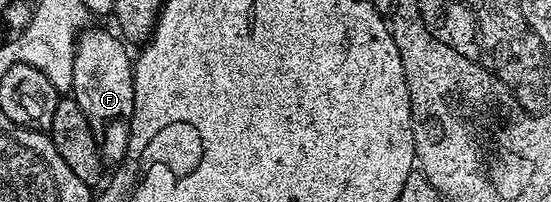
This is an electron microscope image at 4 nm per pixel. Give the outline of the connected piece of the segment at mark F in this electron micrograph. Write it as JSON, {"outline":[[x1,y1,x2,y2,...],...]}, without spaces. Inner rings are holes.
{"outline":[[92,28,81,33,75,46,72,99,86,115,103,161,107,165,117,166,128,150,134,113,134,66,131,53,126,53,127,45,113,31,101,32,98,28]]}

